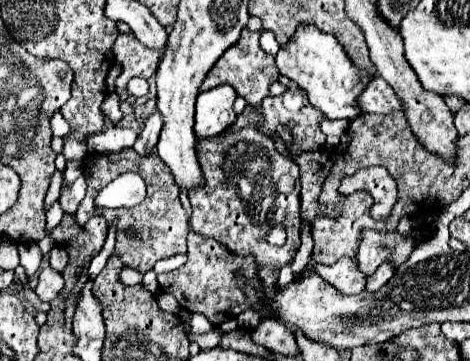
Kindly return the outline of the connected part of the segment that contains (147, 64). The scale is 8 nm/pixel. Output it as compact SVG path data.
M133 33L117 35L113 43L113 55L121 63L121 75L115 83L119 89L123 89L133 77L149 79L157 71L161 59L159 49L143 49L143 45L133 37Z

